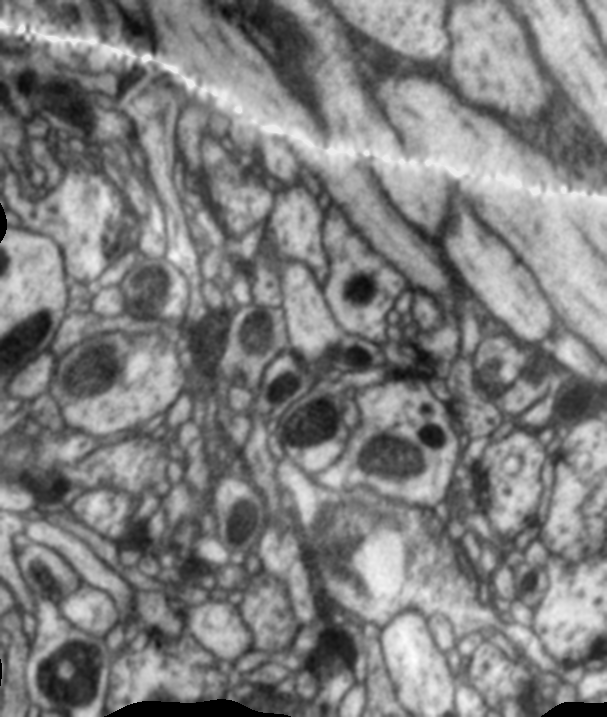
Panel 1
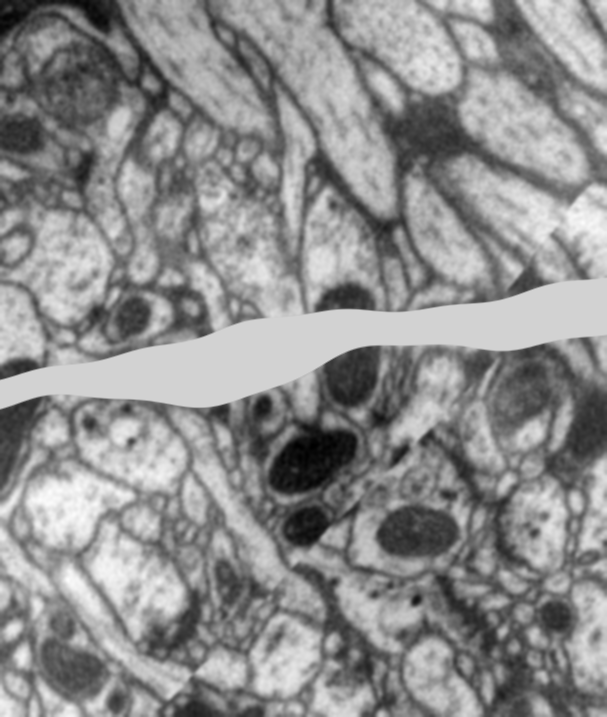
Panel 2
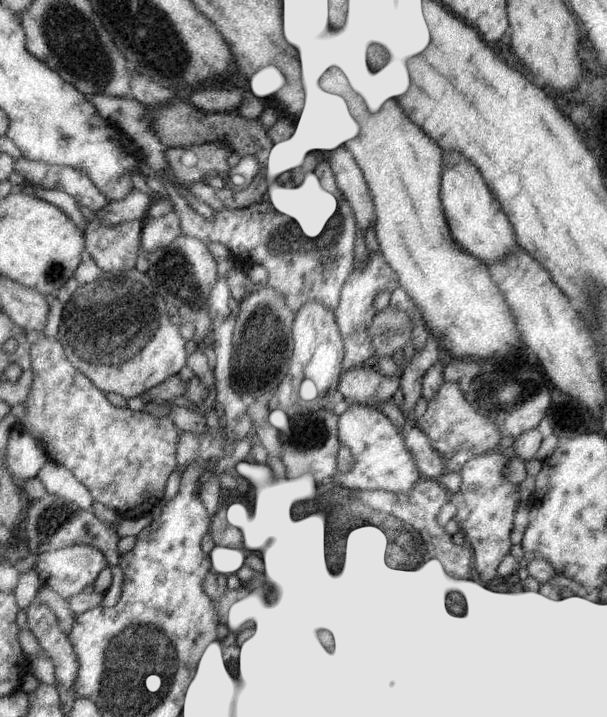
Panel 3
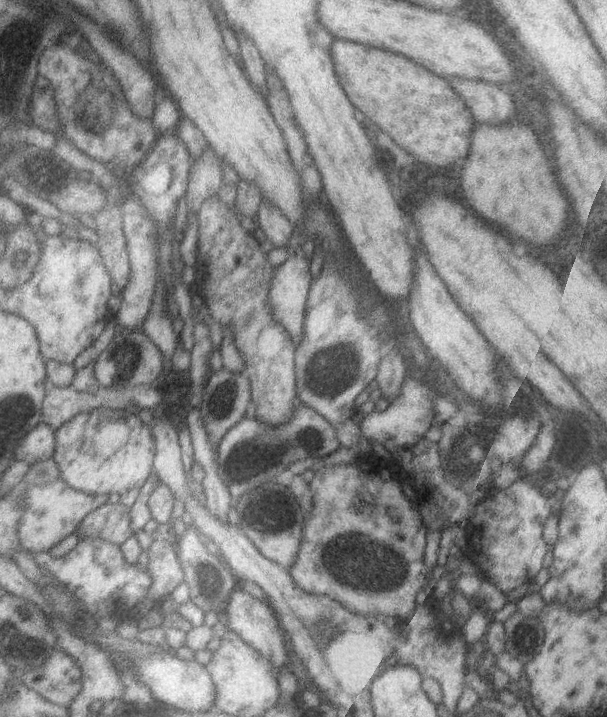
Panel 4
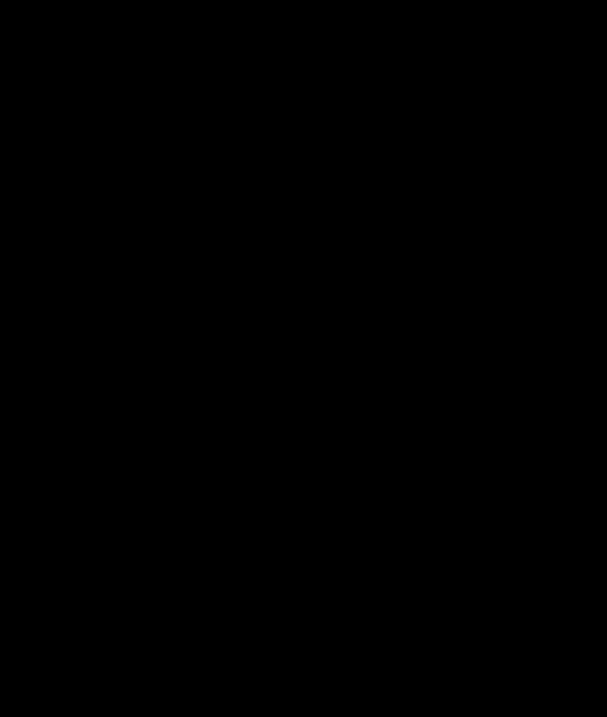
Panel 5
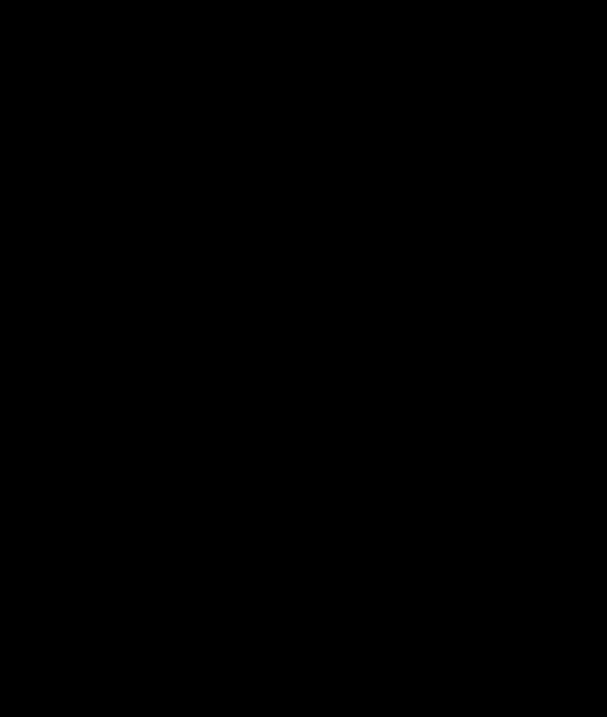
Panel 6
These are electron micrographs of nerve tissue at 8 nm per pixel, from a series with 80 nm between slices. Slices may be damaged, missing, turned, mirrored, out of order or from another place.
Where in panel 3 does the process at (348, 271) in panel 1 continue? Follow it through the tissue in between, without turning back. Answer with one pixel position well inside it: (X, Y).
(354, 311)

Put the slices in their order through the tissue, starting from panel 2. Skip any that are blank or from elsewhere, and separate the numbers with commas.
2, 4, 1, 3

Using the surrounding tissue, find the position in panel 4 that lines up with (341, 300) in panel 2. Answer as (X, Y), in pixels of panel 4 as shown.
(332, 352)

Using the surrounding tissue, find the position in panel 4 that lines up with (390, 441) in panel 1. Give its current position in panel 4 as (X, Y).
(353, 546)

